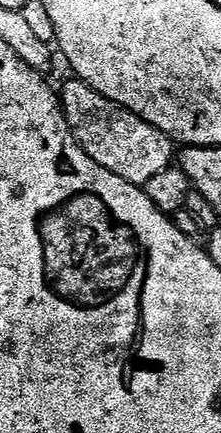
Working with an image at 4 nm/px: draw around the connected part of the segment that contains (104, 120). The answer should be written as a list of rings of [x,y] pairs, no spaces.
[[[70,77],[62,91],[60,87],[60,102],[74,140],[92,161],[96,161],[96,165],[108,169],[108,173],[116,173],[116,177],[124,177],[124,181],[145,188],[146,183],[156,177],[156,173],[164,173],[164,169],[175,162],[175,144],[164,132],[145,123],[139,115],[108,101],[81,79]]]

